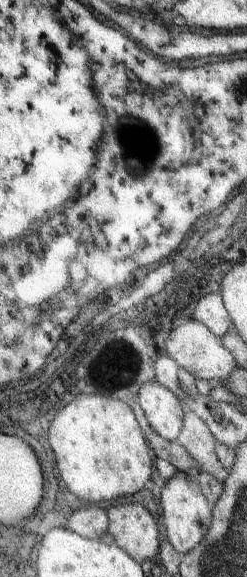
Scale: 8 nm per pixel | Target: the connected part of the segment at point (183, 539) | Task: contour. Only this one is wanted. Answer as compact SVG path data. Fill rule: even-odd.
M176 470L163 483L164 485L160 490L159 504L162 508L163 540L168 542L181 556L186 551L193 549L204 536L211 519L212 507L191 475Z

